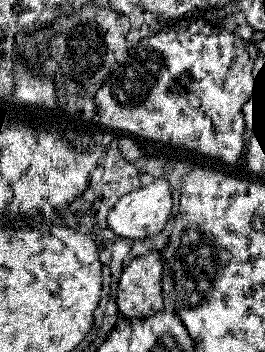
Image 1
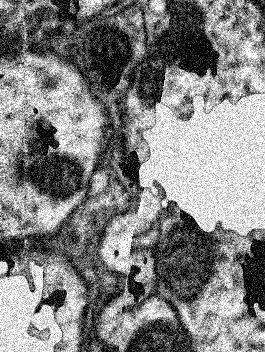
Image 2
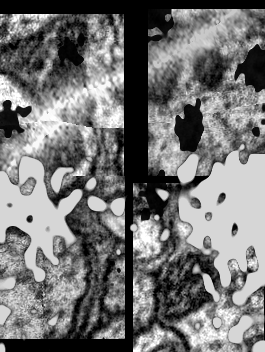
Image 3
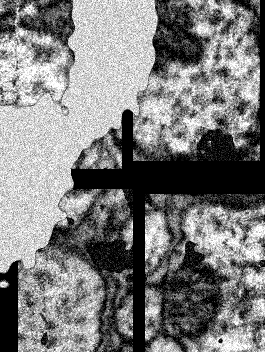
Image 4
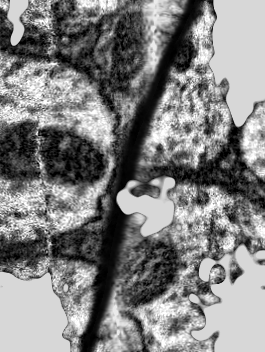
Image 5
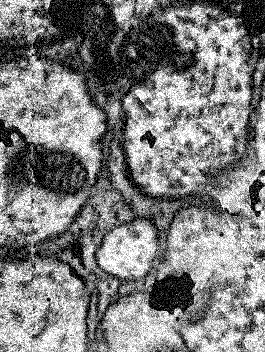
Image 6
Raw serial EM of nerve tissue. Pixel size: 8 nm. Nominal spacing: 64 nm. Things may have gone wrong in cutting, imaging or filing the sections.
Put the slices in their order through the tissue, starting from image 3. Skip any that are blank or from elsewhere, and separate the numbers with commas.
3, 5, 1, 6, 4, 2

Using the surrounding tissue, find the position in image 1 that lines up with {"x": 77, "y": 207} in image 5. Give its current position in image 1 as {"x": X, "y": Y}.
{"x": 69, "y": 177}

